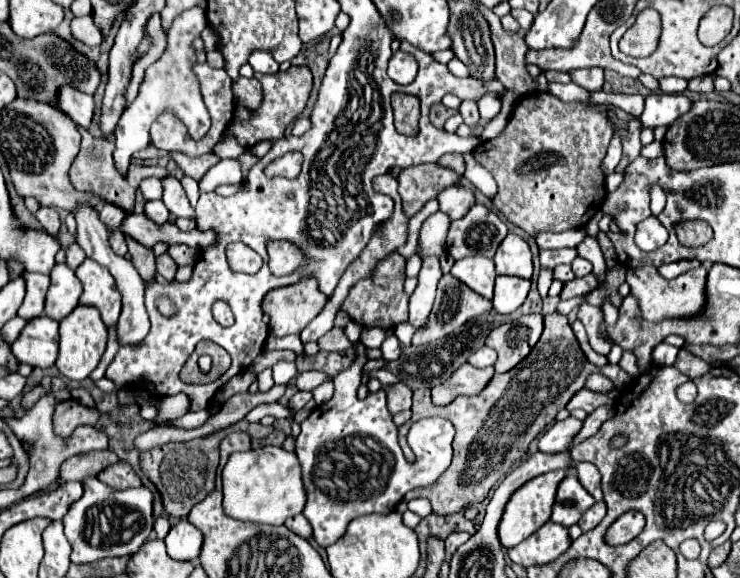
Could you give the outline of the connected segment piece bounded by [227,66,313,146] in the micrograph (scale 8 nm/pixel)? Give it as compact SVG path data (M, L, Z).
M291 66L287 72L277 72L273 76L265 76L265 74L255 74L255 78L261 82L263 86L263 102L257 108L255 116L249 122L239 122L233 120L231 126L227 128L227 132L231 132L241 146L253 146L265 138L283 138L285 130L291 122L297 120L297 116L307 108L309 102L309 94L313 88L313 74L307 66Z

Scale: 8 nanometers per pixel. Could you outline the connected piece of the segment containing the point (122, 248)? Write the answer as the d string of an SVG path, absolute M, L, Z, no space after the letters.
M111 232L109 234L109 244L115 250L115 254L119 254L119 256L127 254L127 240L125 240L125 236L121 232Z

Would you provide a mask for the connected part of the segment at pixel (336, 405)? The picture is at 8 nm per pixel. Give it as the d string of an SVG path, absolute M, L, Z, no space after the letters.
M357 342L355 350L357 350L357 360L348 369L341 370L337 374L333 382L335 394L329 400L329 404L315 408L311 416L301 424L301 434L297 436L297 448L295 448L295 454L303 468L303 484L307 490L307 504L305 504L303 516L313 526L313 536L317 544L323 548L337 542L345 534L347 524L355 516L377 512L377 508L379 508L379 514L387 514L399 504L399 500L409 490L437 482L443 470L447 470L447 466L451 464L451 456L453 456L451 442L455 436L455 428L451 426L449 420L443 420L443 418L425 418L425 420L415 422L407 434L407 442L415 454L415 462L409 462L403 456L397 444L397 426L393 424L393 416L387 410L385 394L383 392L369 394L365 400L357 398L362 369L367 362L367 356L365 356L365 346L361 342Z

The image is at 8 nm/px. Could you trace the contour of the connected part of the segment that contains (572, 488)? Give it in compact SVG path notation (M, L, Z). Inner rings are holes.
M571 472L559 484L551 520L557 522L557 524L563 524L565 528L569 528L571 524L577 524L579 518L585 514L585 510L591 508L593 504L595 504L595 498L591 494L587 494L587 490L577 480L577 474Z

